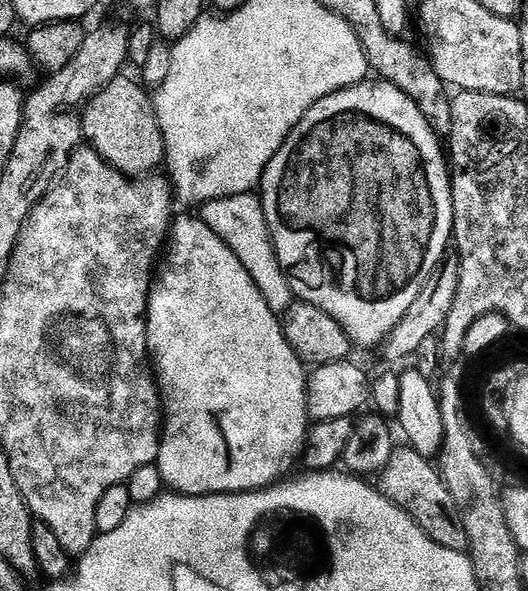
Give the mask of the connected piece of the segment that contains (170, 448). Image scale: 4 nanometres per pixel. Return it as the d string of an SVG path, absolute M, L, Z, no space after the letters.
M199 215L180 216L173 222L172 237L169 240L167 237L166 251L155 273L146 303L148 306L148 355L154 365L154 379L160 389L163 412L160 453L156 455L155 463L160 469L163 483L173 493L182 496L223 496L258 492L279 485L287 477L284 475L295 466L296 459L298 462L303 457L308 443L310 431L308 381L310 376L306 371L304 361L298 358L298 354L284 337L281 317L272 312L270 306L266 306L266 298L262 298L258 286L254 286L246 266L238 262L234 250L230 250L230 246L226 246L226 242L222 242L222 238L218 238L218 234L214 234L214 230L210 230L210 226L206 226L206 222Z

